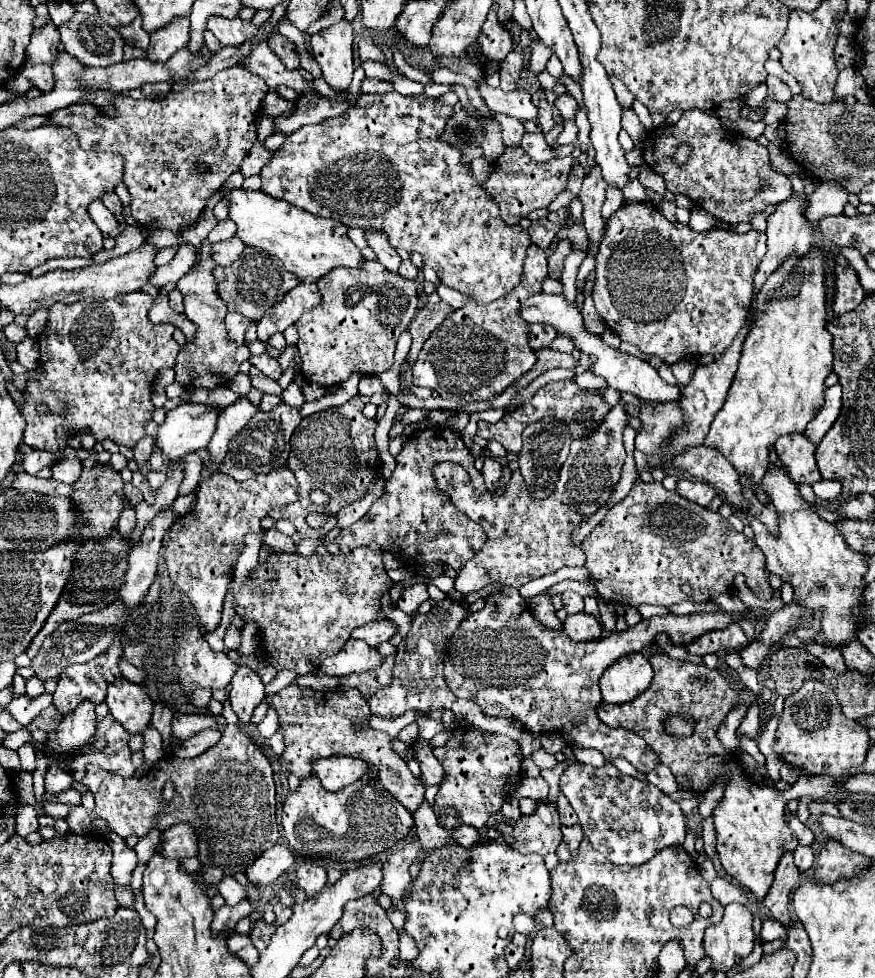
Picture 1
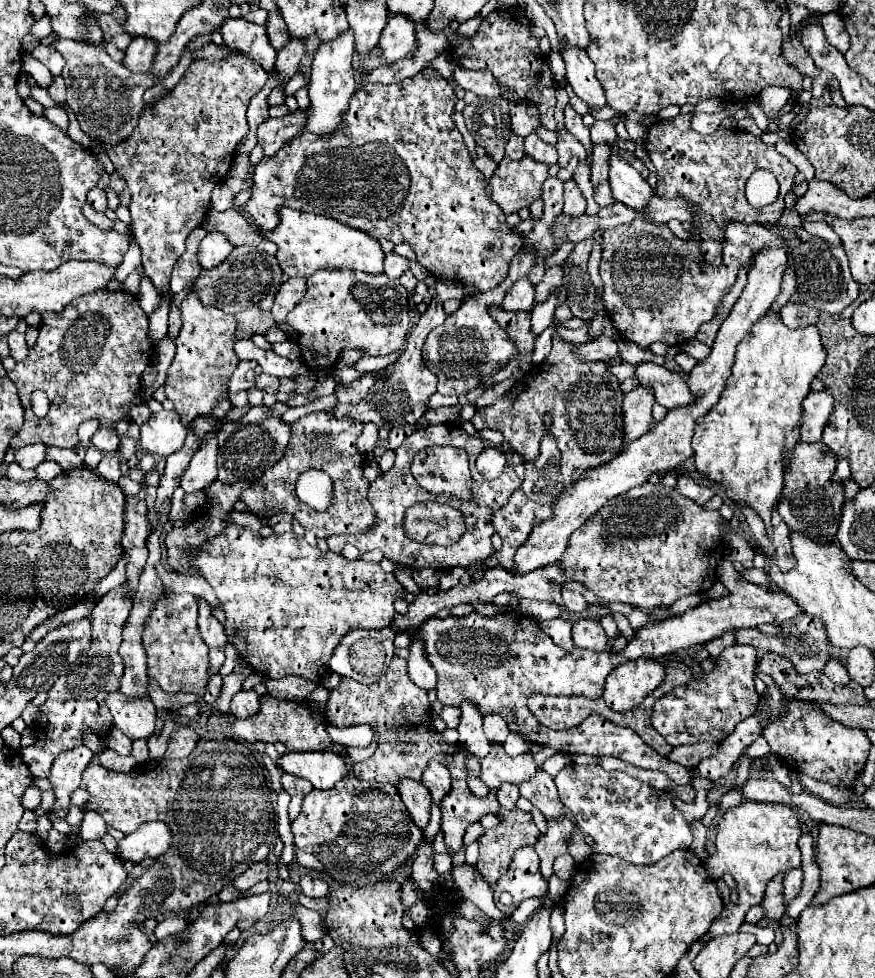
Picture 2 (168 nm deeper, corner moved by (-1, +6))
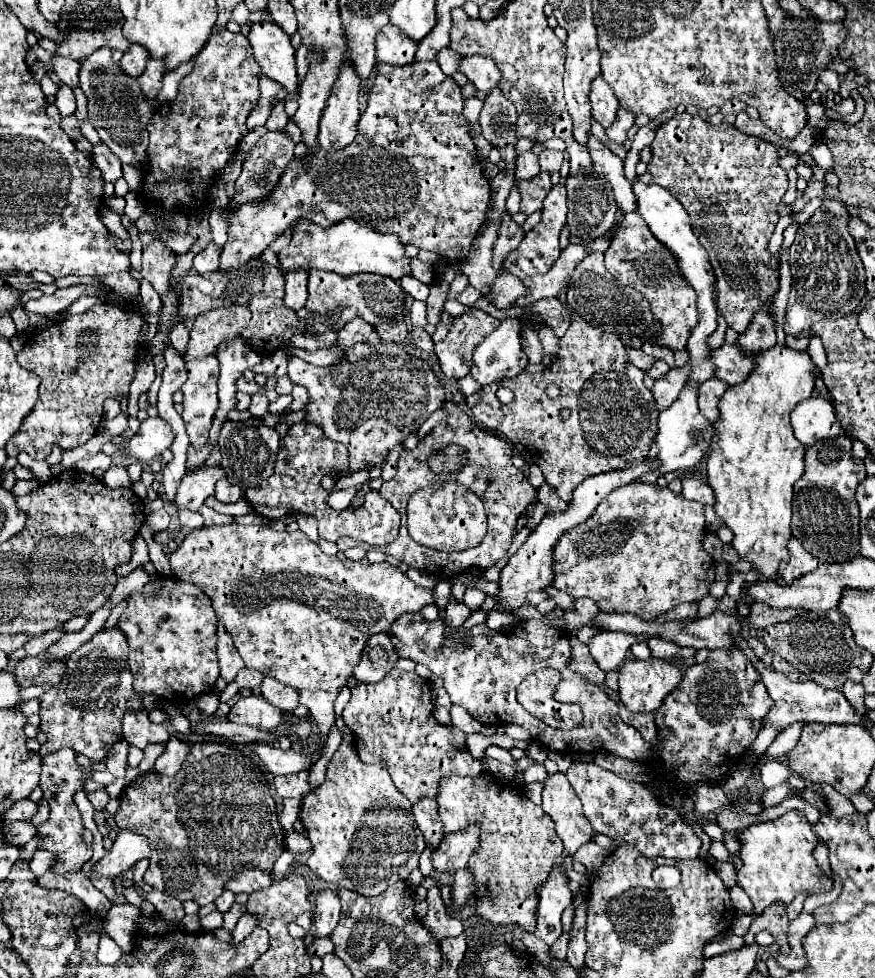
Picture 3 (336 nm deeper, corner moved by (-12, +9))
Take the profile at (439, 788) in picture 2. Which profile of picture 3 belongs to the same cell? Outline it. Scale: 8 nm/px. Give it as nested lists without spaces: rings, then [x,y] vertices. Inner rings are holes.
[[[443,777],[439,781],[439,817],[443,823],[445,833],[455,833],[459,829],[465,829],[469,823],[481,823],[481,845],[475,851],[475,857],[467,863],[467,867],[473,871],[477,881],[477,913],[497,925],[519,925],[523,931],[535,929],[535,909],[537,909],[537,891],[539,885],[549,877],[553,865],[563,855],[559,853],[559,845],[563,845],[555,833],[555,823],[551,817],[537,805],[533,805],[523,791],[513,789],[503,779],[483,779],[483,777]]]

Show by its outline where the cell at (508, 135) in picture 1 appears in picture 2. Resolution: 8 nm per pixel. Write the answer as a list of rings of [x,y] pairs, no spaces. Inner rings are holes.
[[[510,136],[508,144],[506,144],[506,154],[512,160],[522,160],[524,158],[524,140],[518,136]]]

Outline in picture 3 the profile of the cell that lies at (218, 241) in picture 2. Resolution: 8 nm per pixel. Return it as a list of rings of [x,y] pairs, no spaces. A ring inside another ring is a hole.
[[[209,243],[201,253],[195,255],[193,269],[199,273],[211,273],[219,267],[219,257],[221,257],[221,247],[217,247],[215,243]]]

